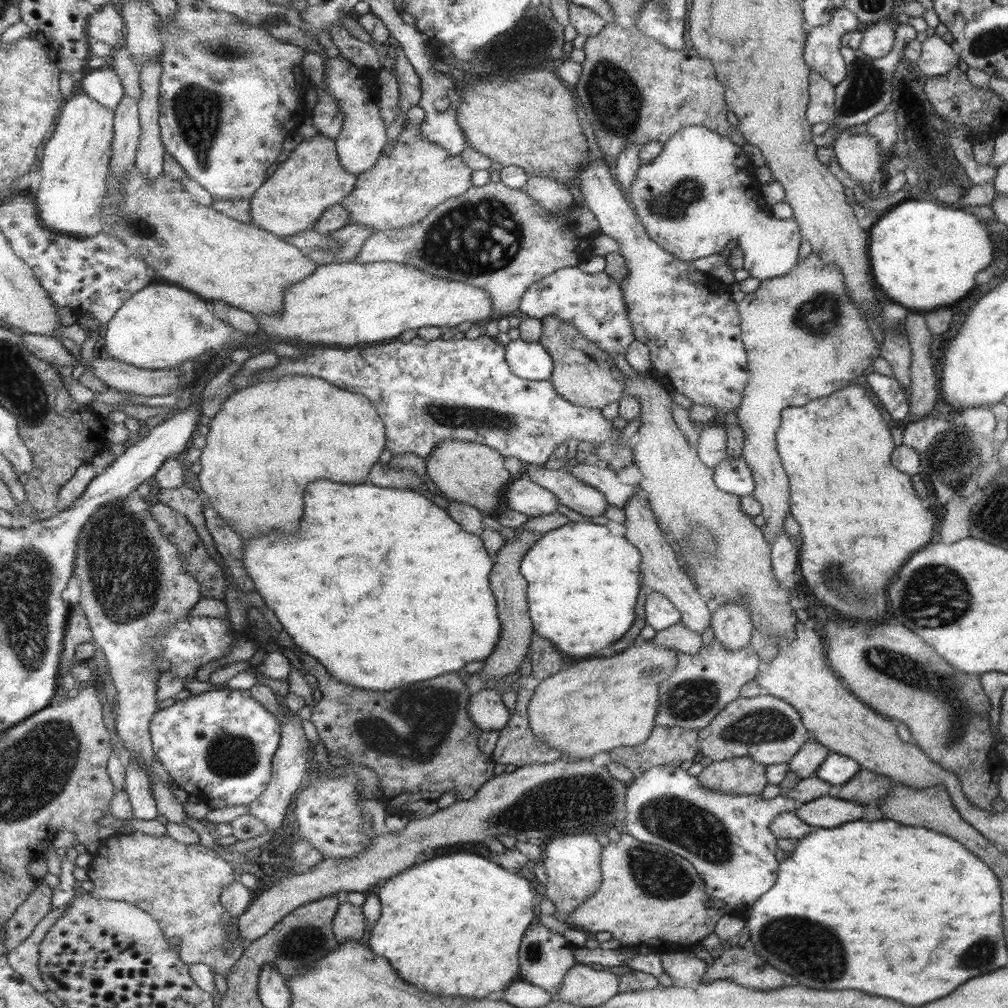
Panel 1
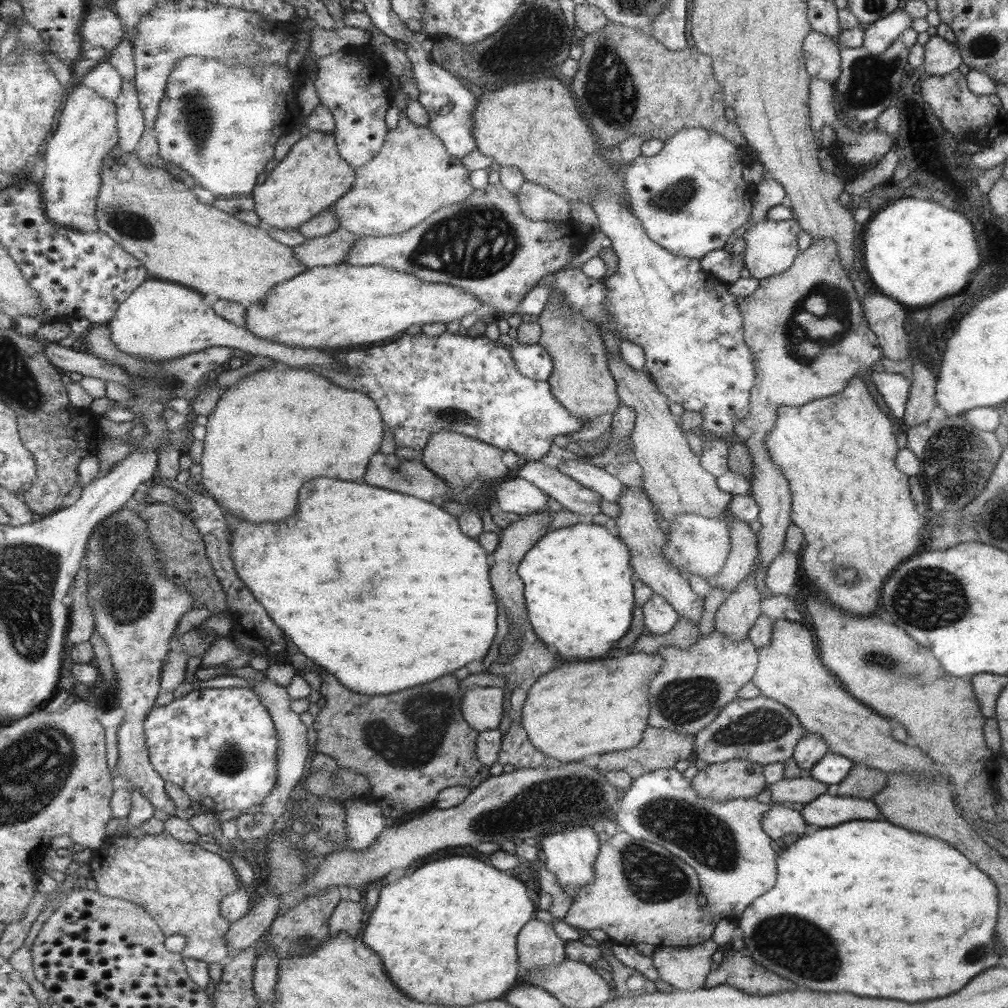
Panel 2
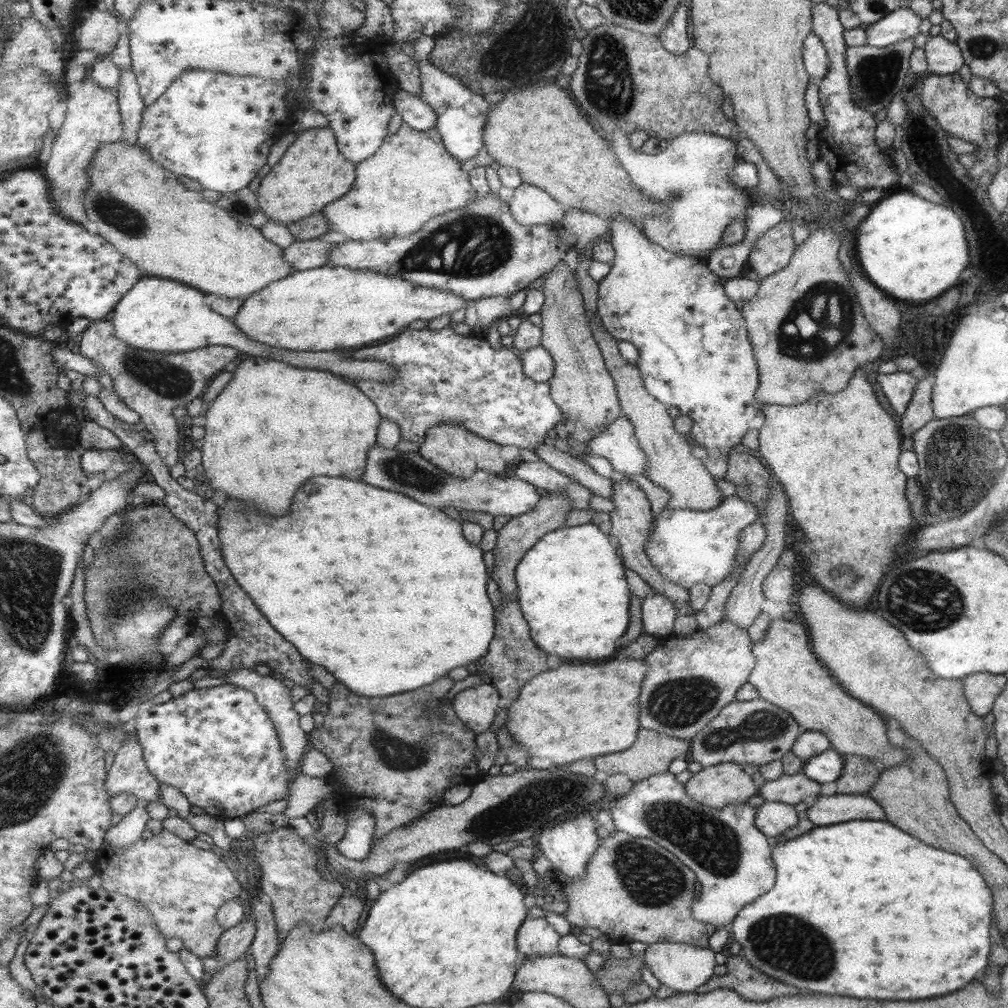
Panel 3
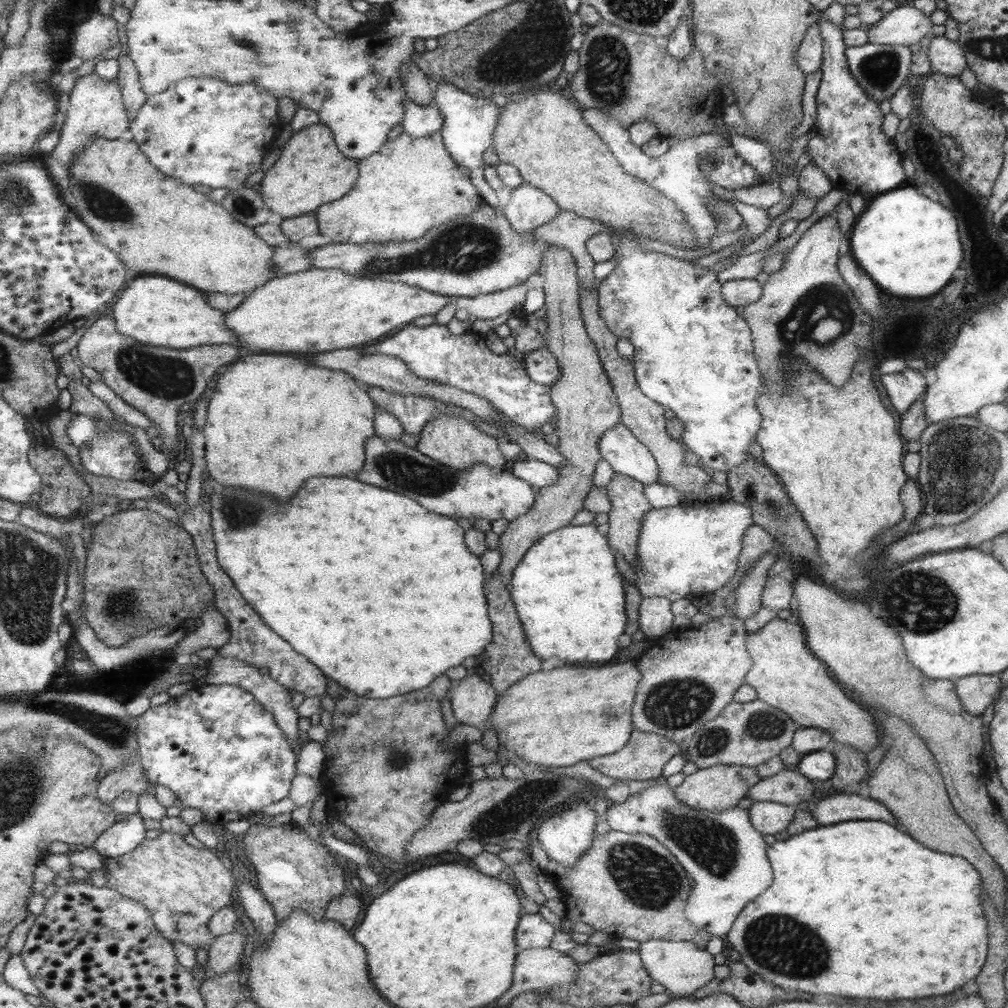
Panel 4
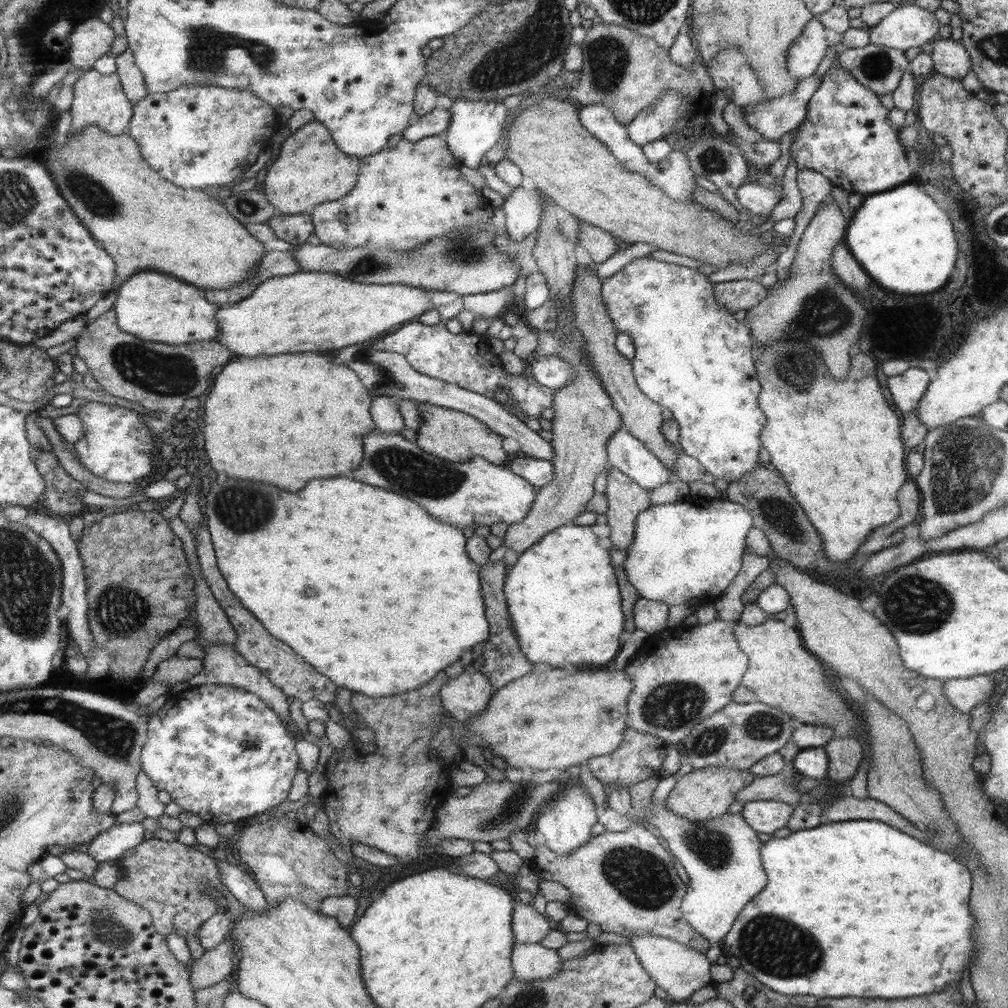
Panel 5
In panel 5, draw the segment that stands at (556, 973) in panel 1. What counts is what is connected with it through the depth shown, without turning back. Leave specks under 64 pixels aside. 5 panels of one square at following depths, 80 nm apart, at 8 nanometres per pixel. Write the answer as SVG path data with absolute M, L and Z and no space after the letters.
M513 899L512 937L517 944L539 944L549 930L549 922L529 905Z

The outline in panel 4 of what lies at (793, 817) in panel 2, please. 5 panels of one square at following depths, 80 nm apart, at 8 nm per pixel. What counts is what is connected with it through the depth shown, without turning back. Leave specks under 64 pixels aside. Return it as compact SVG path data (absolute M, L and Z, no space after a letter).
M753 802L749 806L751 825L763 834L775 834L785 830L787 824L795 816L795 806L775 802Z

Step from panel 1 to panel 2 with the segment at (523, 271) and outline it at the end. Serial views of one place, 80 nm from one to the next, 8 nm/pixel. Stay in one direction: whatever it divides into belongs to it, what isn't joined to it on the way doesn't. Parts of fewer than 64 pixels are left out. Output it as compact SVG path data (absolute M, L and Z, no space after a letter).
M487 184L483 190L473 190L463 202L444 206L401 234L356 237L351 248L345 252L342 264L392 267L393 270L416 275L421 282L459 286L461 290L475 295L481 303L487 303L496 311L509 315L517 311L520 300L529 289L561 270L563 265L568 265L576 254L581 254L580 250L587 244L588 238L589 235L583 235L573 227L569 218L565 221L541 222L525 219L520 198L516 194L505 190L503 186Z

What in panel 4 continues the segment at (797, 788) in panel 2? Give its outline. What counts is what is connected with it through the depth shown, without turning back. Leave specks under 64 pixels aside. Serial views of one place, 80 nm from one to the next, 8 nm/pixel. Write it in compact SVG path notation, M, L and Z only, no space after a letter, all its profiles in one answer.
M783 769L760 779L748 790L746 797L753 802L775 802L787 806L811 804L815 789L813 784L807 784L808 781L797 769Z

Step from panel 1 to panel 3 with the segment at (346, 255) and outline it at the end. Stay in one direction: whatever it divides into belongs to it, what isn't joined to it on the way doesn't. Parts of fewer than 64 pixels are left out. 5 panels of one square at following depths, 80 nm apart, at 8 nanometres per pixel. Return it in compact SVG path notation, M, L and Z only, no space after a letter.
M317 238L306 241L293 241L293 244L283 249L285 263L289 263L290 269L293 271L302 271L326 265L327 254L335 246L337 244L317 241Z

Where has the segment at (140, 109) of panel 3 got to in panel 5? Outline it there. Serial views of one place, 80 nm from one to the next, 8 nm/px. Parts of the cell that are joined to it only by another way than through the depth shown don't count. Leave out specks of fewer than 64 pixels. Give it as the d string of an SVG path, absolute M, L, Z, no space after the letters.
M130 48L119 54L117 60L118 73L120 74L125 92L135 106L150 93L148 91L148 82L144 72L137 66L136 56Z

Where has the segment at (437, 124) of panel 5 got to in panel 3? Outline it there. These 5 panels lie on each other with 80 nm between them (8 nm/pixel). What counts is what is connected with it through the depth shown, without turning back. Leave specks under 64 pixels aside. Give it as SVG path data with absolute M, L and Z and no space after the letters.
M404 90L396 93L397 114L411 130L419 132L436 128L436 114L419 97L412 96Z

